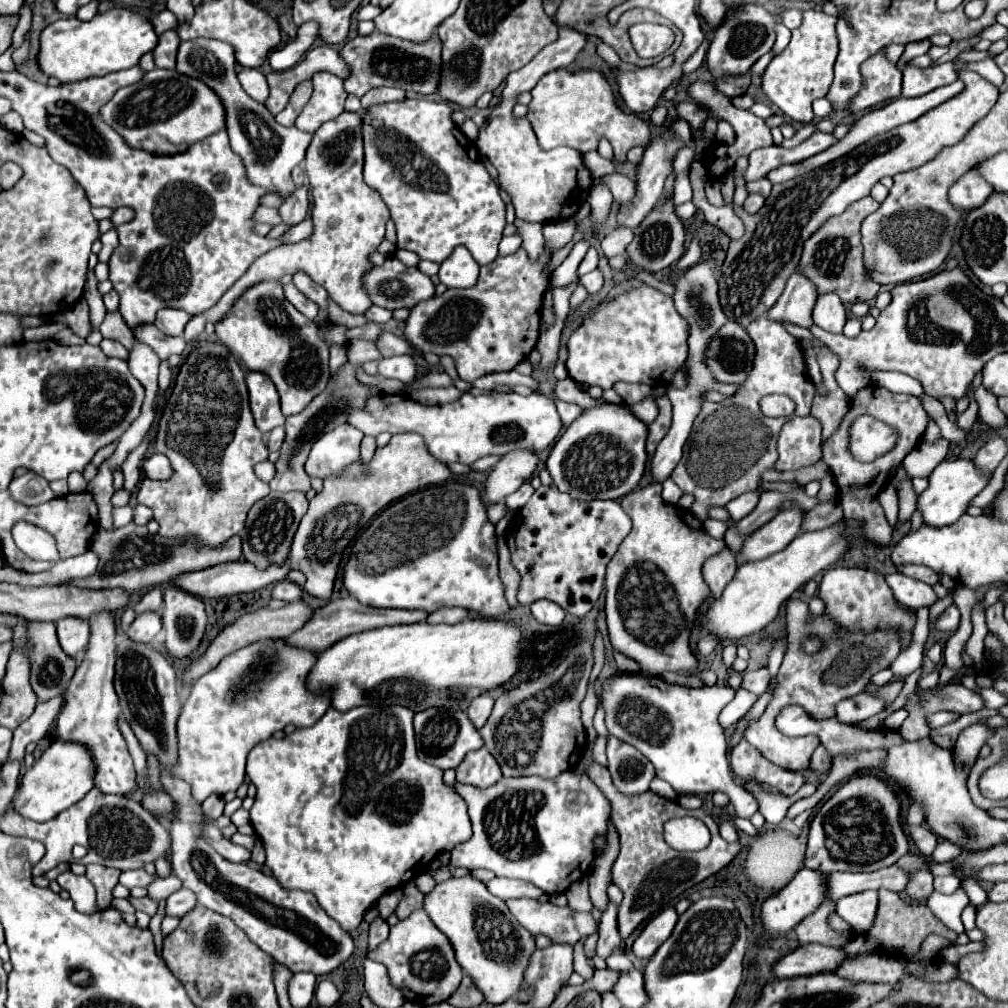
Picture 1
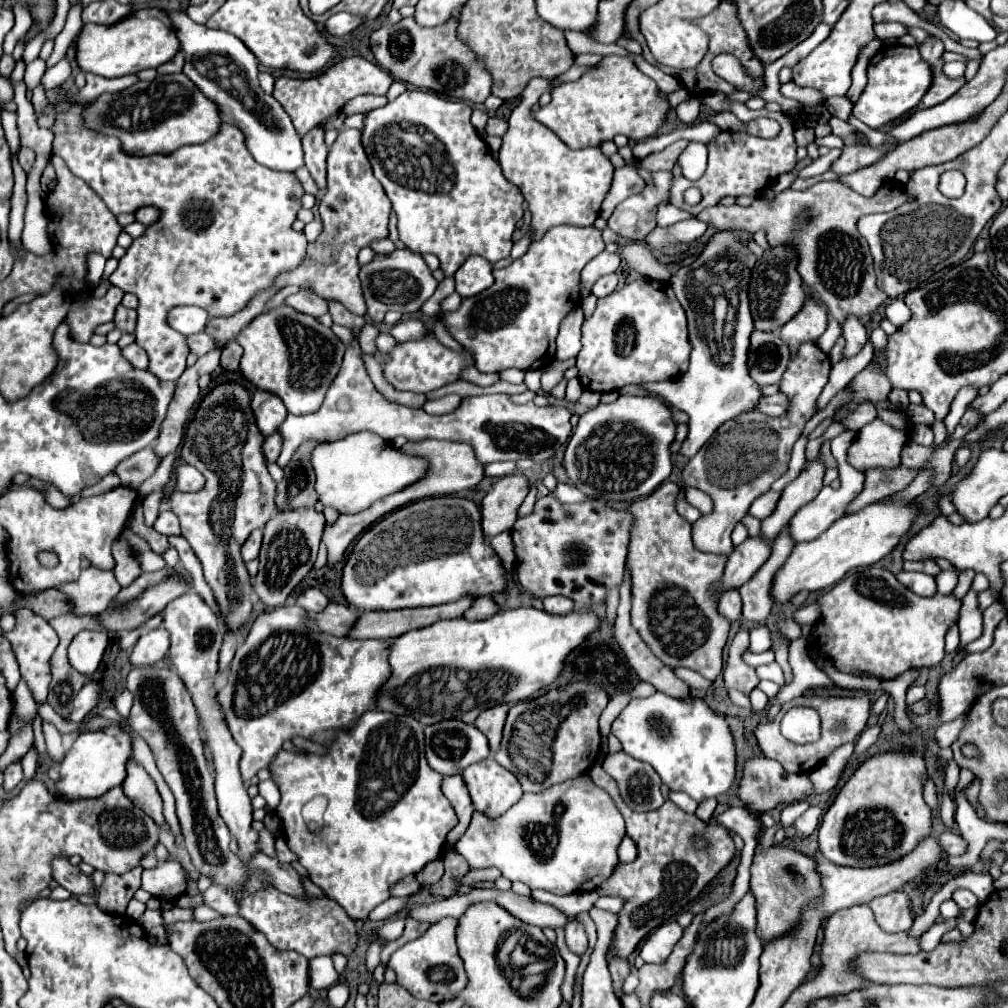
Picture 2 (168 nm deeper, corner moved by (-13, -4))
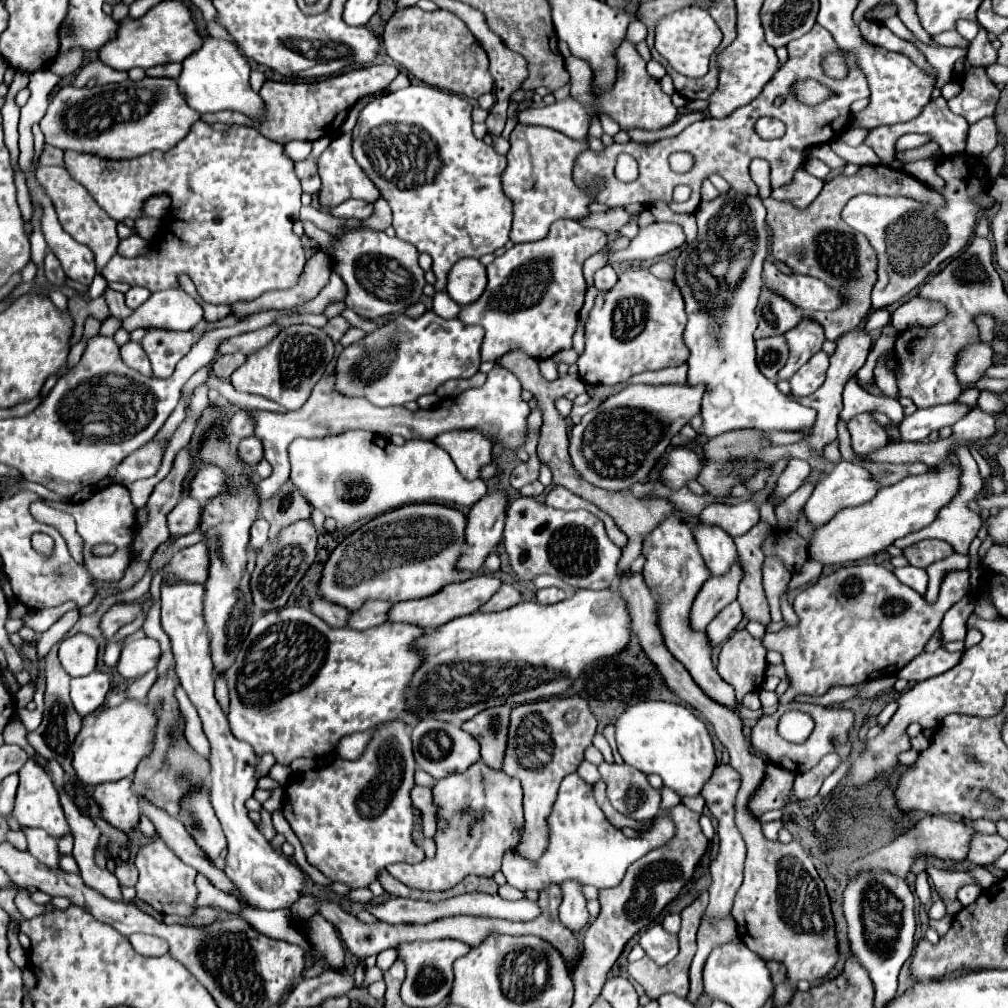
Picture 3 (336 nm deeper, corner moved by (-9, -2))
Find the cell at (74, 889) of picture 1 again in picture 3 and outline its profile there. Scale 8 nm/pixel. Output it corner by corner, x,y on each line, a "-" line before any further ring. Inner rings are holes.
24,829
26,839
28,839
28,851
46,867
50,869
60,869
58,867
58,841
42,829

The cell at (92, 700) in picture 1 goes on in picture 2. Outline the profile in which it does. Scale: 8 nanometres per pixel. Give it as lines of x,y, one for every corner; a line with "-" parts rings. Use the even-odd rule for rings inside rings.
132,761
132,765
128,765
128,777
126,777
122,789
136,807
140,807
144,813
148,813
154,819
154,823
158,827
162,827
166,823
164,815
162,815
160,793
156,789
152,777
140,765
136,765
136,761

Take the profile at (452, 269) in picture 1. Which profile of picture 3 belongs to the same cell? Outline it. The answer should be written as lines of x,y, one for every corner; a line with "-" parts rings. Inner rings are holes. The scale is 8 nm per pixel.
460,259
450,275
448,275
448,295
458,303
458,305
468,305
472,303
476,297
480,297
480,293
486,287
486,267
476,261
476,259

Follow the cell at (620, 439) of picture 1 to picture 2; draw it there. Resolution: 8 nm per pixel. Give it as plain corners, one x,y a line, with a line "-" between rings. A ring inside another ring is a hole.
620,395
614,403
588,409
572,431
564,453
564,467
572,485
588,497
598,497
604,501
628,501
650,495
662,481
670,477
672,471
670,443
676,437
676,421
672,419
672,415
674,409
668,407
664,401
656,397
634,395

